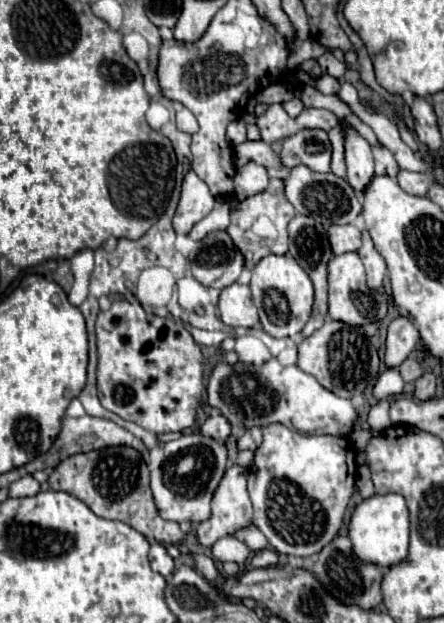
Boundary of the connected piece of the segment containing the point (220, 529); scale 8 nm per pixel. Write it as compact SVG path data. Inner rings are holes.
M232 465L224 473L224 479L212 499L212 519L196 527L200 545L212 547L218 539L252 525L252 503L246 491L246 473L248 471L240 465Z

